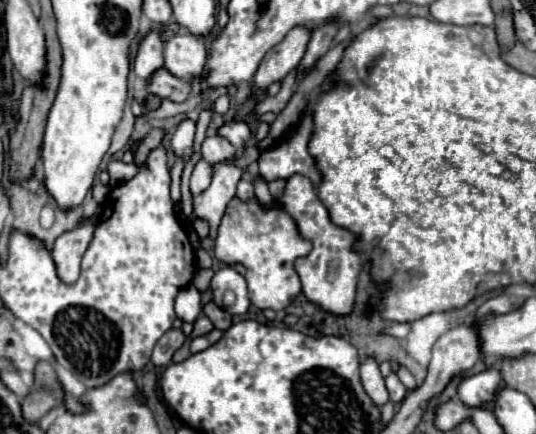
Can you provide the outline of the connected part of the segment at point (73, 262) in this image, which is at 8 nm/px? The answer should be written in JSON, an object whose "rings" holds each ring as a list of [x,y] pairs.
{"rings":[[[91,220],[89,224],[83,224],[75,230],[69,230],[65,234],[61,234],[51,250],[55,268],[57,268],[57,276],[61,278],[61,282],[65,284],[75,284],[79,278],[79,266],[81,266],[81,258],[93,238],[93,228],[95,228],[95,220]]]}

